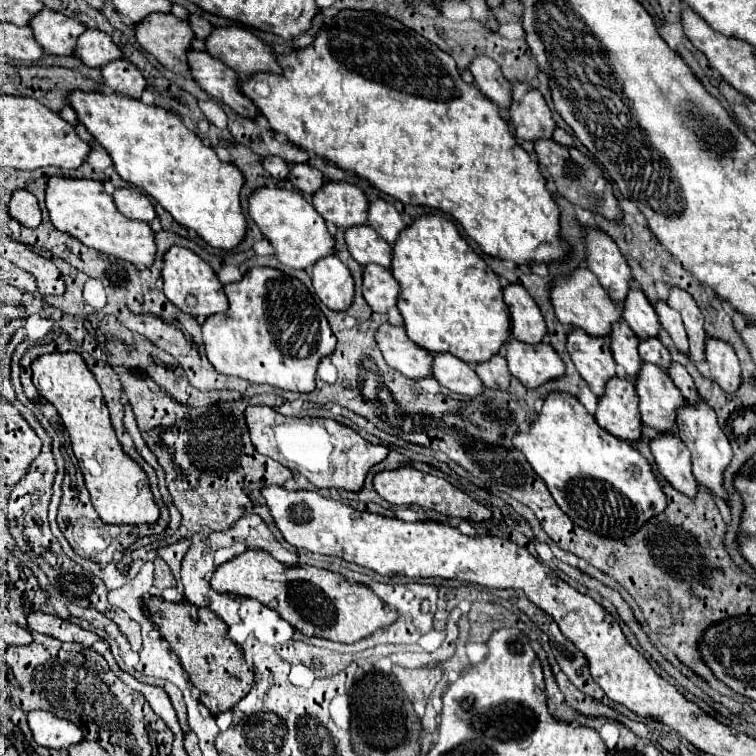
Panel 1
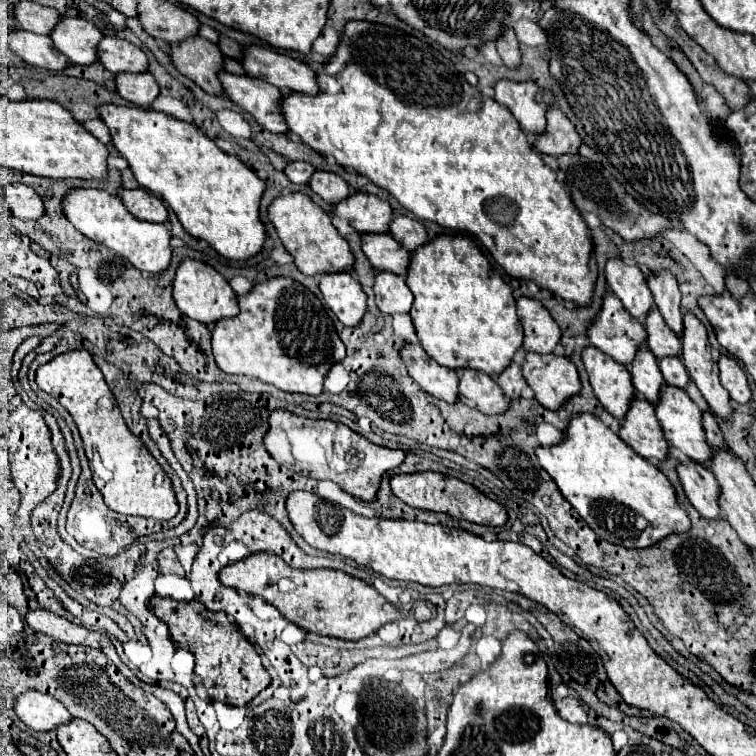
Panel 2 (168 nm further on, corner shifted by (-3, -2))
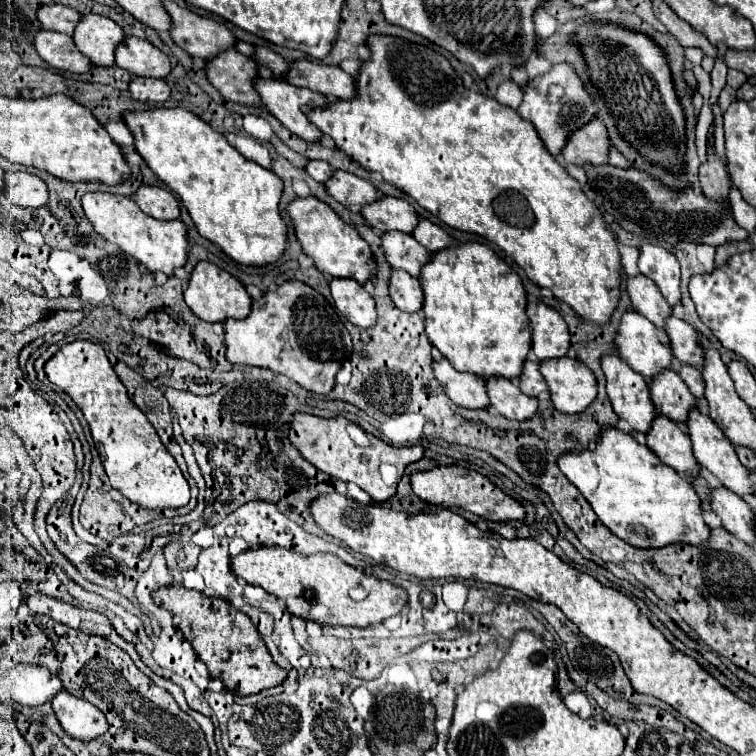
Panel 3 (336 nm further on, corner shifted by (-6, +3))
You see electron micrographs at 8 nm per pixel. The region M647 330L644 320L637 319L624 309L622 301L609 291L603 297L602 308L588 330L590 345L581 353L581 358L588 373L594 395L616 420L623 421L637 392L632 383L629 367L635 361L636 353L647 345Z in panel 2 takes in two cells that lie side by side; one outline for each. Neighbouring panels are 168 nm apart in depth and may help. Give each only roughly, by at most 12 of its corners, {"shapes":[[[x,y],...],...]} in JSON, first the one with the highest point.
{"shapes":[[[612,291],[588,330],[590,345],[626,367],[646,347],[644,320]],[[588,346],[594,395],[623,421],[637,392],[629,367]]]}

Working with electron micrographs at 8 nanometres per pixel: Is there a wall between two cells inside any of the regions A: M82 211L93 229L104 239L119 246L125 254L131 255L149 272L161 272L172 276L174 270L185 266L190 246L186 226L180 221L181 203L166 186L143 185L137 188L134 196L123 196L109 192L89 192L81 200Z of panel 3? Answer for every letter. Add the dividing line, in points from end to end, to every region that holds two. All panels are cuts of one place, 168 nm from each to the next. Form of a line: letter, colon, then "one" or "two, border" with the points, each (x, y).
A: two, border (133, 197), (134, 202), (145, 213), (155, 218), (178, 219)

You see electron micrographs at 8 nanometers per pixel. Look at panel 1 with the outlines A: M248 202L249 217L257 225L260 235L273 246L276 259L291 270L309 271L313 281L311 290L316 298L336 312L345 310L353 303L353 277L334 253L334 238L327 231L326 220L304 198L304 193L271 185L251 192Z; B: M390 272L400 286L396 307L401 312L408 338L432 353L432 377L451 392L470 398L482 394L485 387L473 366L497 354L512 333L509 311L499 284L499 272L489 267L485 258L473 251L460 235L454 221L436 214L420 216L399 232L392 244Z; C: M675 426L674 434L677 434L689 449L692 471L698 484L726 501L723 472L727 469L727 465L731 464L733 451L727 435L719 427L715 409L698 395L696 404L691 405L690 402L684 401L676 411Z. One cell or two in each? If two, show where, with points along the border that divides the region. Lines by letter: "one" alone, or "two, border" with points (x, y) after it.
A: two, border (333, 253), (321, 257), (309, 270)
B: two, border (432, 353), (446, 351), (472, 366)
C: one

